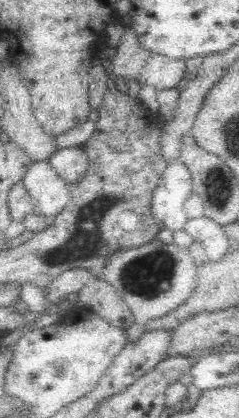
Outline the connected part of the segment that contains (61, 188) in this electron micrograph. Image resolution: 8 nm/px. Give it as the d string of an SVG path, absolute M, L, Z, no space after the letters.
M49 160L33 161L21 181L30 194L34 213L38 216L52 220L70 201L71 191Z

